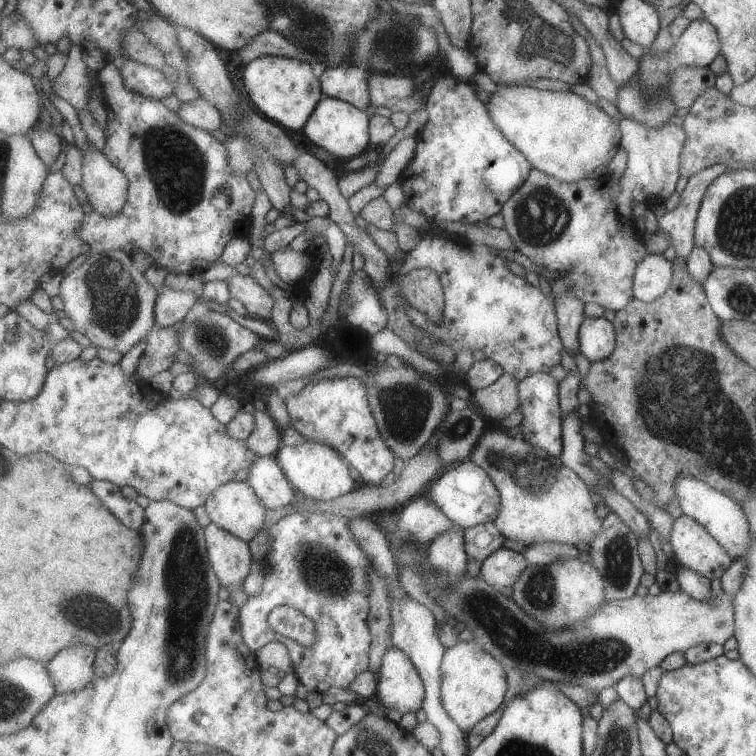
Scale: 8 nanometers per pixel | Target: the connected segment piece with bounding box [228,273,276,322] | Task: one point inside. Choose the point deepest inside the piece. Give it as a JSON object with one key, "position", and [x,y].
{"position":[258,301]}

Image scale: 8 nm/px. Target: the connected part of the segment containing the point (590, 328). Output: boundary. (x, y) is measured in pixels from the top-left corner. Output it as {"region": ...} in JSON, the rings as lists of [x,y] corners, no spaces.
{"region":[[[584,318],[579,329],[579,352],[588,361],[605,360],[616,349],[613,322],[606,318]]]}

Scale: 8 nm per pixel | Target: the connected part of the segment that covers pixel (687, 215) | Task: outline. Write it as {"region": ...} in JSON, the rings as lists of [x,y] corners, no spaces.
{"region":[[[715,165],[694,174],[690,179],[688,179],[688,185],[684,192],[682,192],[682,199],[680,200],[680,204],[678,204],[678,208],[673,212],[662,209],[658,210],[658,227],[662,231],[670,234],[669,236],[672,240],[672,245],[675,247],[677,257],[687,259],[691,254],[691,251],[695,248],[695,225],[703,197],[705,196],[705,191],[718,176],[726,174],[728,170],[732,171],[734,169],[727,169],[724,165]]]}

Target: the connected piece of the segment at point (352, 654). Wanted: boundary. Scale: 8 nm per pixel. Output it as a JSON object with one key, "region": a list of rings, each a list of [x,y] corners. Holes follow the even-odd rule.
{"region":[[[329,509],[324,513],[318,512],[306,512],[306,513],[292,513],[287,518],[284,518],[281,522],[275,523],[272,527],[268,528],[272,534],[271,551],[269,552],[265,561],[265,582],[262,586],[262,591],[258,596],[252,596],[249,598],[249,602],[241,609],[241,620],[243,622],[243,636],[247,641],[247,644],[252,648],[252,651],[260,651],[266,646],[269,646],[272,642],[285,643],[288,649],[291,651],[292,659],[295,663],[296,673],[299,676],[299,680],[310,691],[317,691],[318,693],[326,694],[330,692],[330,688],[350,689],[350,686],[356,682],[360,677],[360,674],[364,674],[366,671],[371,671],[371,651],[373,646],[373,636],[371,625],[369,620],[371,619],[371,573],[373,572],[373,563],[370,561],[368,554],[363,550],[363,546],[359,544],[358,537],[355,536],[354,529],[351,528],[351,520],[344,516],[330,513]],[[287,605],[294,609],[299,609],[300,612],[305,613],[311,620],[315,621],[319,640],[313,645],[308,647],[295,639],[290,639],[284,635],[280,635],[275,632],[271,626],[270,616],[271,613],[280,606]]]}

